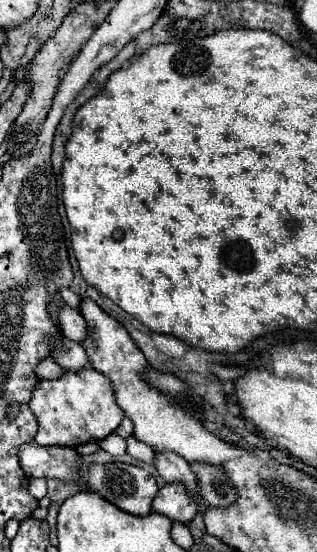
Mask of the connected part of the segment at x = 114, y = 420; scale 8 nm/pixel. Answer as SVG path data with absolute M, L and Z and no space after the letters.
M90 366L80 372L66 372L58 380L40 380L28 406L38 420L38 434L34 442L42 446L76 448L86 442L100 442L124 420L124 410L120 410L116 402L112 380Z

